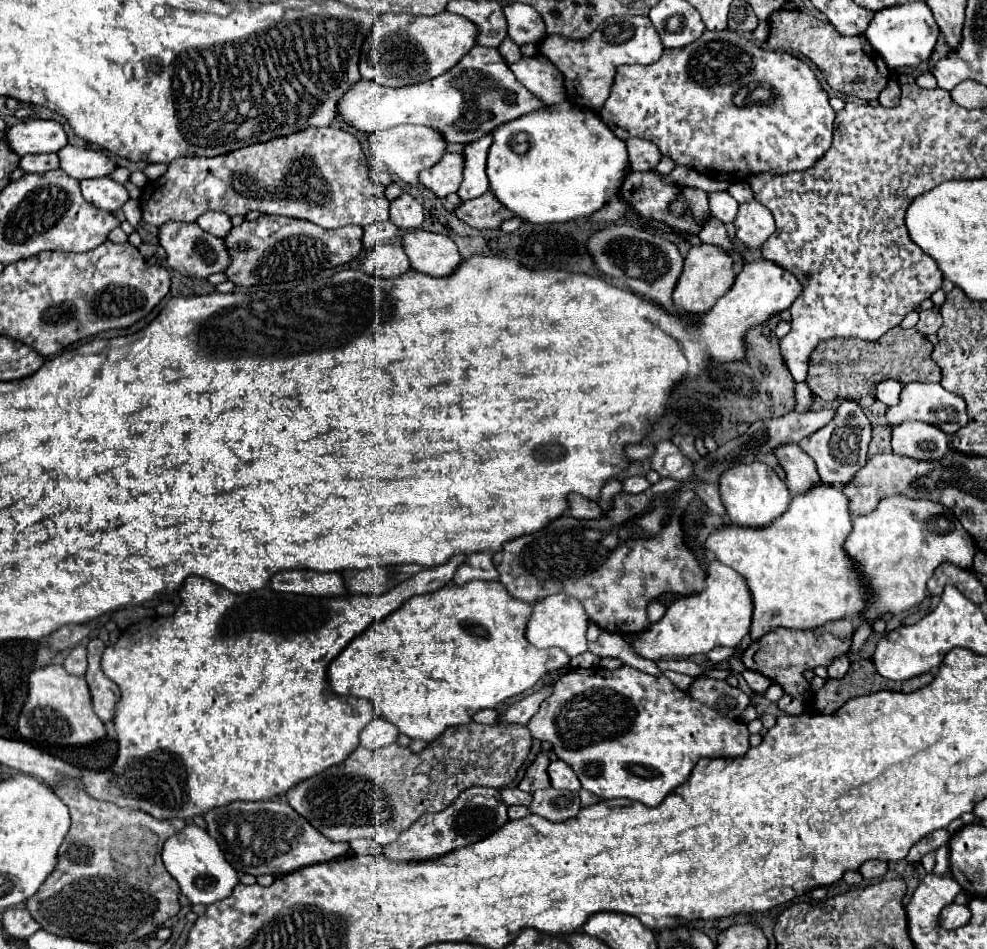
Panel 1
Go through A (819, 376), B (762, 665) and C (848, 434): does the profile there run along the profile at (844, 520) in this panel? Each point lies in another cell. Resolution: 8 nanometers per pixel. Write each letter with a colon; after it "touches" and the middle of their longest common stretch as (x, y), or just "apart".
A: apart
B: touches (802, 629)
C: touches (830, 485)

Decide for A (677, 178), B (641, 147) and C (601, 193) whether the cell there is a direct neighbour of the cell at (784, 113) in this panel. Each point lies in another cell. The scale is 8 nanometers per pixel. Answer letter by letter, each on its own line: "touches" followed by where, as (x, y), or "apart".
A: touches (703, 173)
B: touches (650, 141)
C: touches (604, 122)

